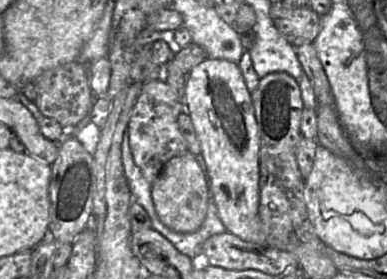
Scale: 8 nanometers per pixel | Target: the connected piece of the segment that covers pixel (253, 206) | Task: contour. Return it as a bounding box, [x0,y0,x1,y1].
[185,58,271,247]

